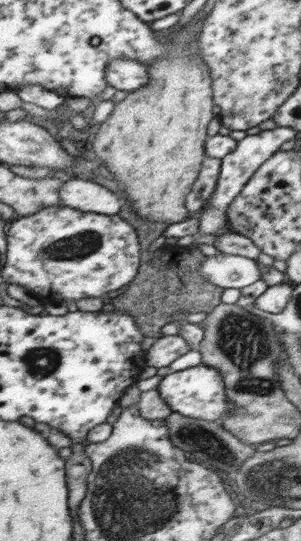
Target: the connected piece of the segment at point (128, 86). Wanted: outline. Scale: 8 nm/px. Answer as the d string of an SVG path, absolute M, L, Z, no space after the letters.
M128 58L111 59L107 63L105 80L114 89L133 92L144 87L149 80L147 66Z

